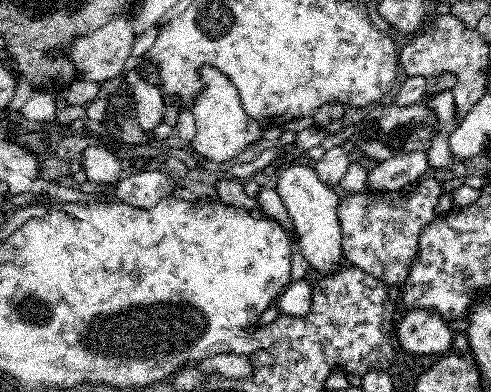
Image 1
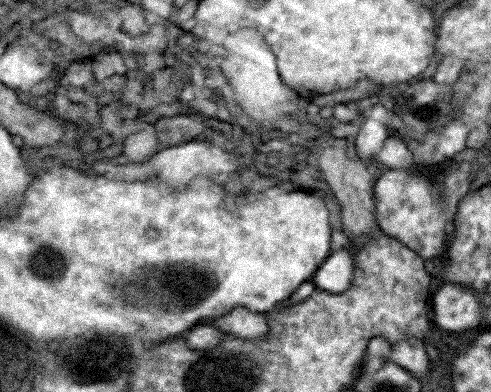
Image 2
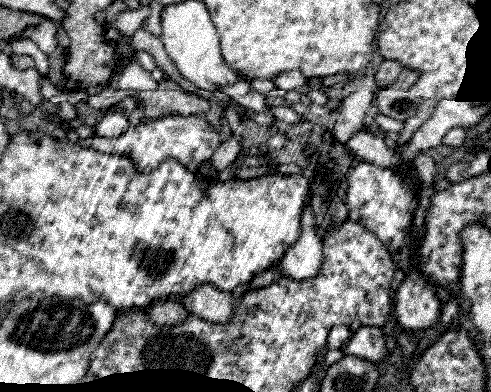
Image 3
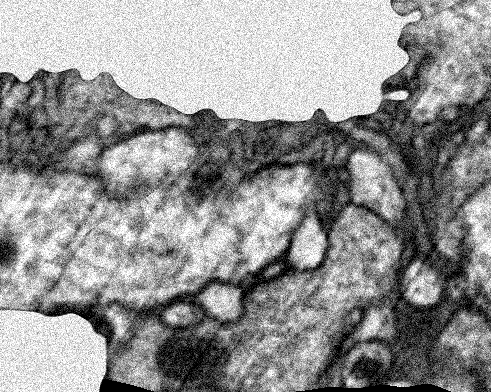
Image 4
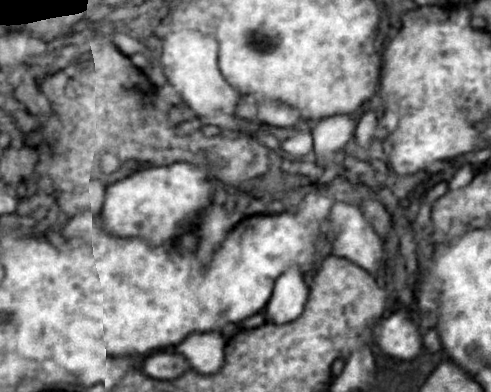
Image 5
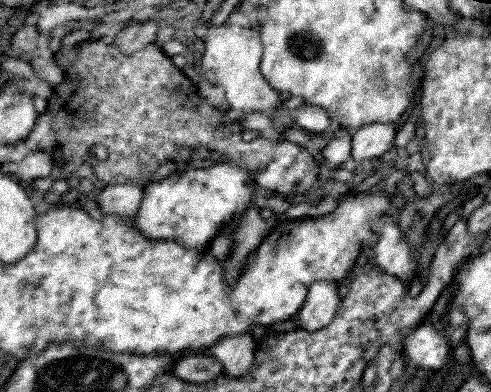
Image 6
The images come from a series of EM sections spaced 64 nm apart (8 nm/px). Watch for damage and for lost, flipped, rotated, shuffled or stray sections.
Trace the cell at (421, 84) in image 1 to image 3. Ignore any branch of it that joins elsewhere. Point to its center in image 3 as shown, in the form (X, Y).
(388, 72)

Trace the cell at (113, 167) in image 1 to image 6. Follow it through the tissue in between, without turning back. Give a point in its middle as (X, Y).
(122, 202)

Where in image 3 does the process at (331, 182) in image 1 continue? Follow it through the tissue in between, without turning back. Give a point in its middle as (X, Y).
(354, 107)

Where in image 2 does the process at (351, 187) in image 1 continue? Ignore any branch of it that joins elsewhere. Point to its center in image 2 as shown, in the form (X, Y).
(394, 154)

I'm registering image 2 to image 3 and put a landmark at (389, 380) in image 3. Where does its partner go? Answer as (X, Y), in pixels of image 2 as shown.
(431, 388)

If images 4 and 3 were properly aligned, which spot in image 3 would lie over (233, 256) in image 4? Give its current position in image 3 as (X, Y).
(226, 261)

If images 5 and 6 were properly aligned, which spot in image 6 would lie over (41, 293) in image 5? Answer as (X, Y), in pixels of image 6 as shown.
(73, 259)

